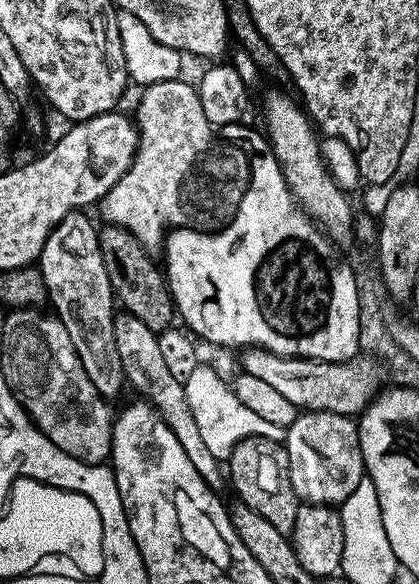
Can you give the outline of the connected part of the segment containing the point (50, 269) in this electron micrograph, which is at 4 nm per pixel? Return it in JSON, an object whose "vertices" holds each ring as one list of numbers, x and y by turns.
{"vertices":[[81,211,68,213,53,228,38,257,37,268,44,281,48,304,53,305,54,314,66,328,67,335,70,336,71,343,75,346,76,354,79,355,79,361,83,365,87,377,94,384,95,389,99,391,101,397,106,401,111,401,113,397,118,395,121,387,125,385,122,360,119,359,119,351,115,344,115,298,110,280,107,277,106,265,103,263,96,224,93,225,85,215,87,214]]}

